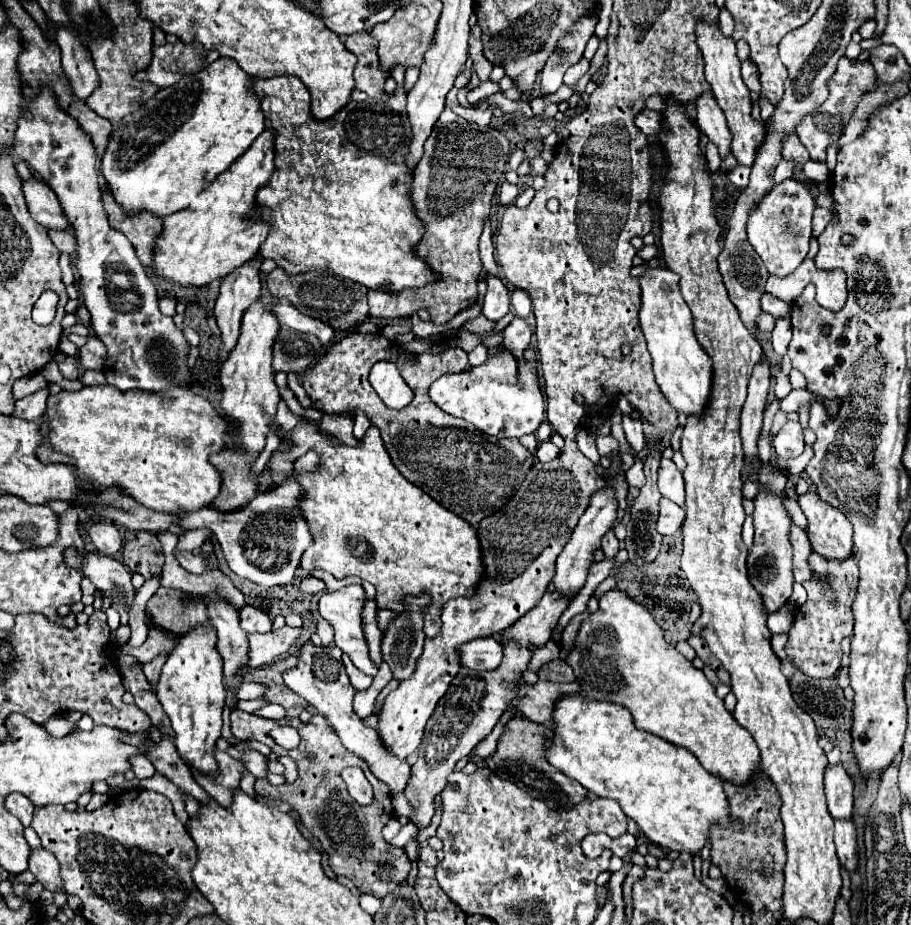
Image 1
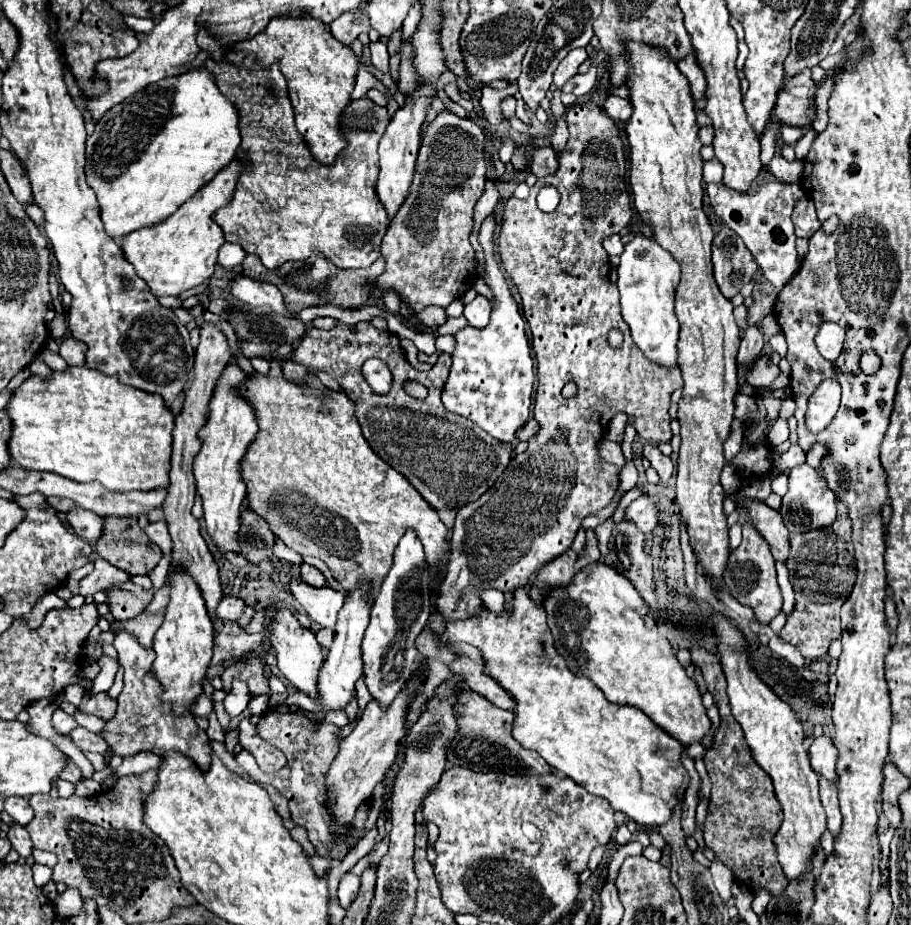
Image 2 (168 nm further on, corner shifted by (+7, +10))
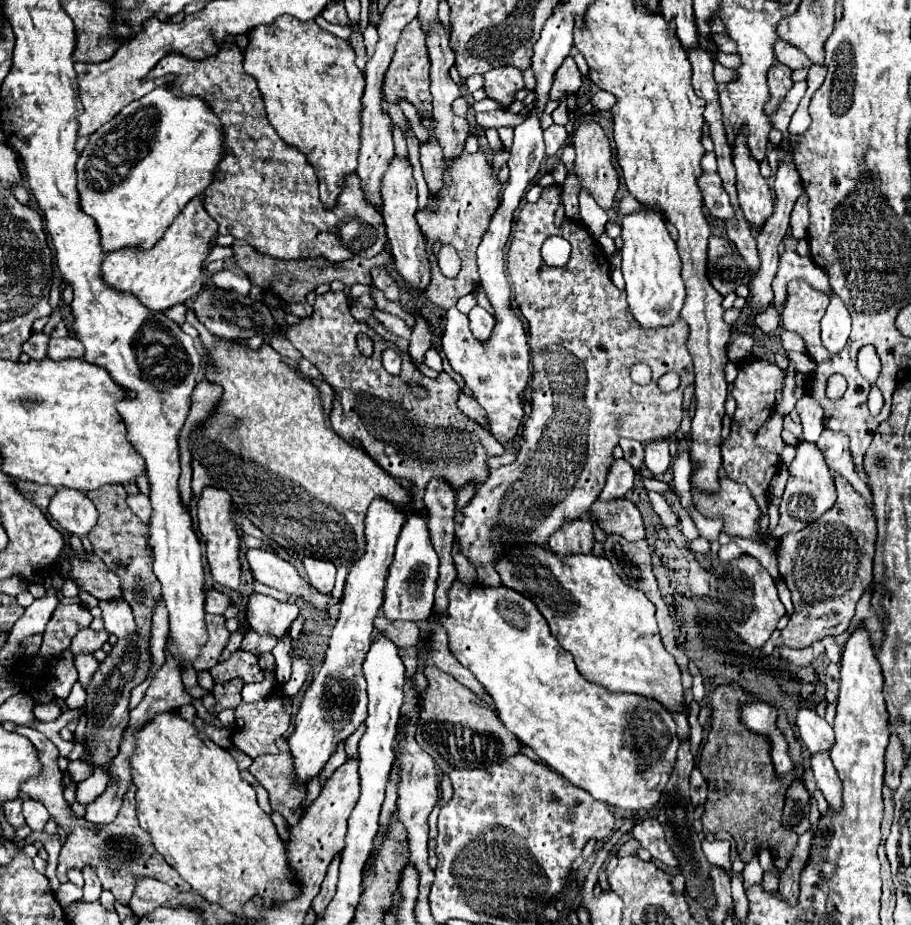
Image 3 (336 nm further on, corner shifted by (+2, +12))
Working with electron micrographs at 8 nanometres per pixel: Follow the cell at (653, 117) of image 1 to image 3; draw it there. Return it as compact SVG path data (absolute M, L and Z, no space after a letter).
M596 91L596 93L590 97L590 103L592 103L594 107L606 111L606 109L610 109L610 107L616 103L616 97L612 97L612 95L606 93L606 91Z

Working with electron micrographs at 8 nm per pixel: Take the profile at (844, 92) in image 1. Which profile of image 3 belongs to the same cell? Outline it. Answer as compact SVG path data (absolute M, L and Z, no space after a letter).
M776 63L776 65L772 65L772 69L768 69L770 99L768 99L768 105L764 105L764 113L770 115L780 105L780 101L784 99L788 89L792 87L790 75L792 75L792 71L786 65L782 65L782 63Z

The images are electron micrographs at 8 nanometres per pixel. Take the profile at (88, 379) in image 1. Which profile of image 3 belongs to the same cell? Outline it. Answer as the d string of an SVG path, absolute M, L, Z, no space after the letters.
M32 333L32 337L24 343L24 351L30 359L46 359L46 345L48 345L48 335Z

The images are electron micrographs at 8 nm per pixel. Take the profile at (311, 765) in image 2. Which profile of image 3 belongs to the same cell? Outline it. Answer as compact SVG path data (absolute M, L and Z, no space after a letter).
M280 751L276 757L260 755L252 761L248 771L268 791L270 807L278 811L290 827L296 825L302 817L300 803L306 797L306 787L296 785L296 779L292 777L294 765L290 751Z

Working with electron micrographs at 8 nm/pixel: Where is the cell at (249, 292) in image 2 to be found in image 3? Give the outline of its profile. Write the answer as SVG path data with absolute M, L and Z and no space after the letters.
M234 267L234 269L220 269L218 273L214 273L210 277L214 281L216 287L222 287L222 289L228 289L228 291L236 291L240 295L248 295L252 283L248 281L248 277L244 275L242 269Z

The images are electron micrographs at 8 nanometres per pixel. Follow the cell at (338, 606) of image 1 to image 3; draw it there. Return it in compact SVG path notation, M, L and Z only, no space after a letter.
M248 549L246 559L250 565L250 573L256 581L284 593L294 593L296 597L302 597L312 603L316 609L324 609L324 605L330 601L330 595L312 589L312 585L304 581L296 573L296 569L288 561L280 559L276 553L264 549Z

